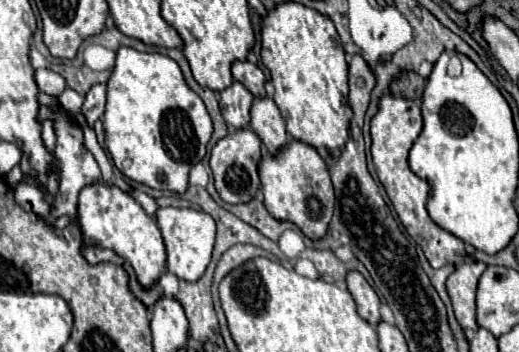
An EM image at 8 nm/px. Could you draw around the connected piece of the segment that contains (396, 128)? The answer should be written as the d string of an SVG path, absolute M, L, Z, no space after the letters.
M384 95L380 99L380 109L378 113L374 115L372 123L370 123L370 133L372 133L372 159L374 159L374 165L376 165L376 173L378 173L378 179L382 181L386 193L388 193L388 199L392 201L396 213L398 213L398 219L400 223L404 225L404 229L408 231L408 235L420 245L420 249L424 251L428 263L434 267L434 269L440 269L448 263L452 265L462 265L464 259L466 259L466 253L464 253L464 243L454 237L452 233L444 231L442 227L438 227L428 211L426 211L426 199L428 199L428 193L430 193L430 187L424 179L416 177L408 165L408 153L414 145L414 141L418 139L422 131L422 115L420 115L420 109L414 101L406 101L402 97L394 97L394 95Z

